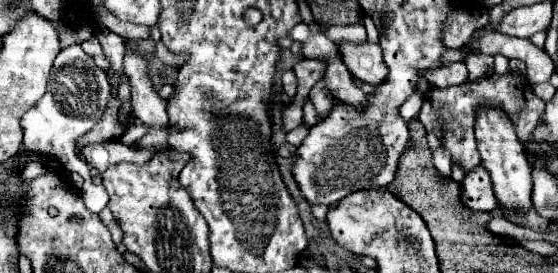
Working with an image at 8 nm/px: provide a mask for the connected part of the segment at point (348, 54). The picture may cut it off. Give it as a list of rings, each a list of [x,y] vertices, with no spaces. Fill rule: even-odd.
[[[346,40],[338,42],[340,54],[348,70],[366,84],[380,84],[386,80],[386,64],[382,60],[382,48],[378,44],[350,44]]]

